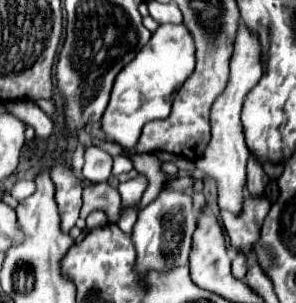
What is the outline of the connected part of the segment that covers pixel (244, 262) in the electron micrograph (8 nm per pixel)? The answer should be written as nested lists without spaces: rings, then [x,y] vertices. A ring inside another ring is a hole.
[[[241,250],[237,252],[237,256],[233,258],[233,276],[243,280],[245,274],[247,274],[247,268],[249,268],[249,260],[245,254],[241,254]]]

